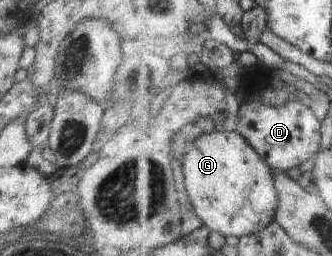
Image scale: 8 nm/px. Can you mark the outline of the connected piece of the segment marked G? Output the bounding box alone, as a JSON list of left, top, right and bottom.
[180,131,280,238]

